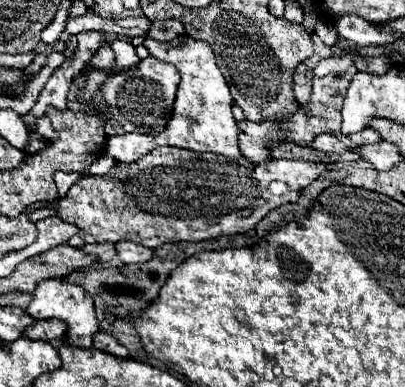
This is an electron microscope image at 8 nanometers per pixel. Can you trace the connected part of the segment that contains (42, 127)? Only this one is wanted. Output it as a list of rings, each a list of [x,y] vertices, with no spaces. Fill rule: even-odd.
[[[41,117],[37,125],[33,125],[33,129],[47,141],[55,141],[55,129],[51,129],[51,121],[47,121],[47,117]]]

